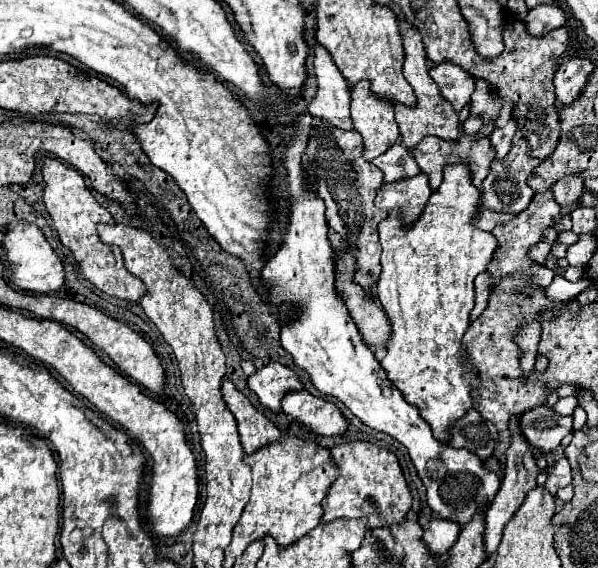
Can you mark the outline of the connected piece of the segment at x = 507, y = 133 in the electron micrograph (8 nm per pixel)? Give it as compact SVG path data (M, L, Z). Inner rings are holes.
M510 117L506 127L494 129L494 133L490 135L490 141L492 141L492 147L496 151L496 159L502 159L510 151L510 143L512 143L514 133L516 133L516 119L514 117Z

